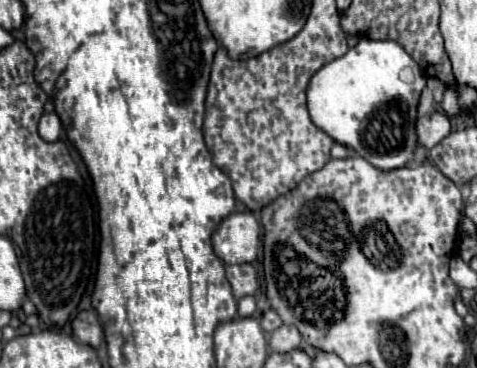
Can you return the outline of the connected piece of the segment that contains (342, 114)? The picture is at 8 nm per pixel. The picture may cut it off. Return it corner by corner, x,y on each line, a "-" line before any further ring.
360,37
358,45
348,49
346,55
326,63
308,85
308,111
316,127
332,135
332,139
344,147
354,149
360,157
368,159
374,167
384,171
404,167
414,157
416,137
414,137
414,121
416,107
422,89
426,87
426,77
420,71
420,65
404,51
398,41
374,41
368,37

